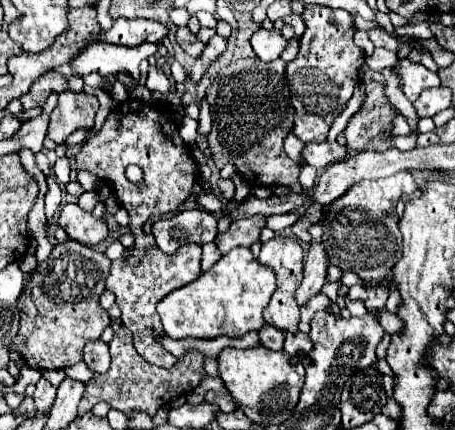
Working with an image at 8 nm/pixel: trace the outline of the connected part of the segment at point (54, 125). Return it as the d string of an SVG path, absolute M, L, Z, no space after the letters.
M64 90L60 94L58 106L50 114L48 138L52 138L56 144L62 144L74 130L80 128L90 130L94 126L96 112L98 112L96 96Z

